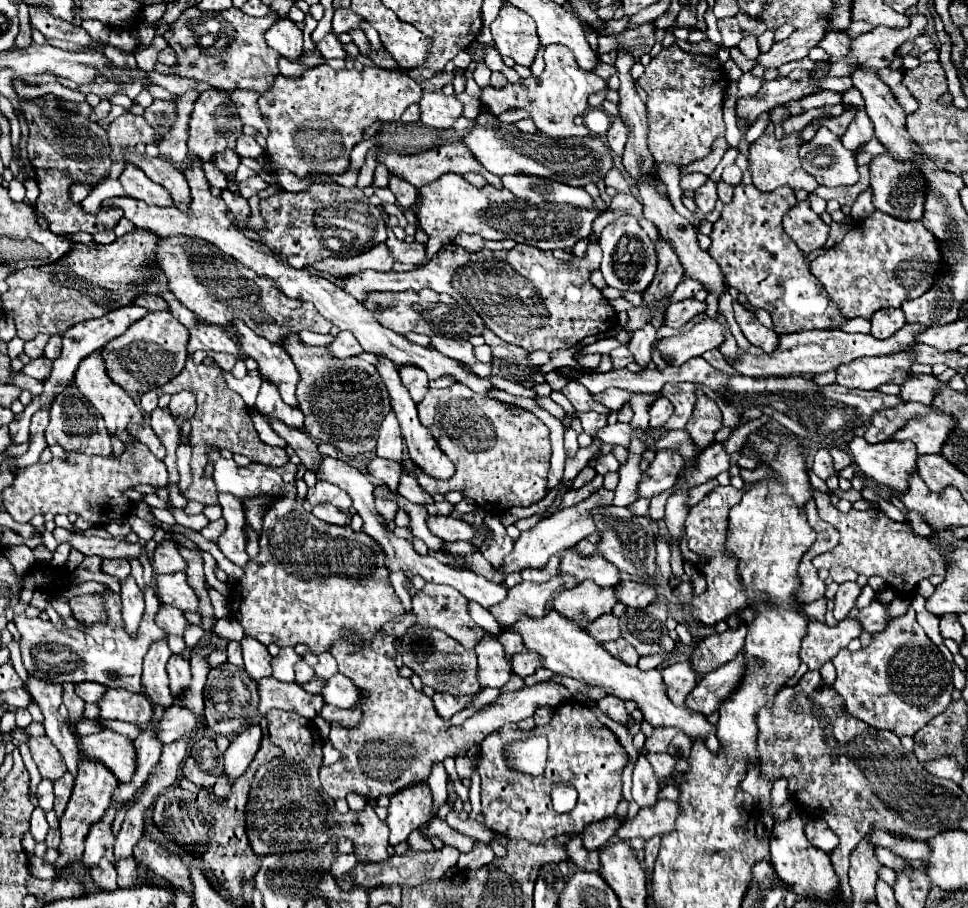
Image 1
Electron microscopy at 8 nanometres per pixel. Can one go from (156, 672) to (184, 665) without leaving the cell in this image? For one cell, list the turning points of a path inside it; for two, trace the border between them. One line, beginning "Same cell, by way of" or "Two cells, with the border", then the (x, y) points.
Two cells, with the border (173, 653), (172, 656), (170, 656), (170, 659), (168, 660), (166, 670), (167, 675), (169, 676), (170, 692), (173, 693), (173, 697), (177, 700)

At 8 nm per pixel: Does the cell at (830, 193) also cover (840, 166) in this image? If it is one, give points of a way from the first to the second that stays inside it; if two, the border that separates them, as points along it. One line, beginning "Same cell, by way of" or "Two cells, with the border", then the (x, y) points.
Two cells, with the border (819, 185), (823, 187), (838, 187), (857, 184), (859, 180), (859, 166)

